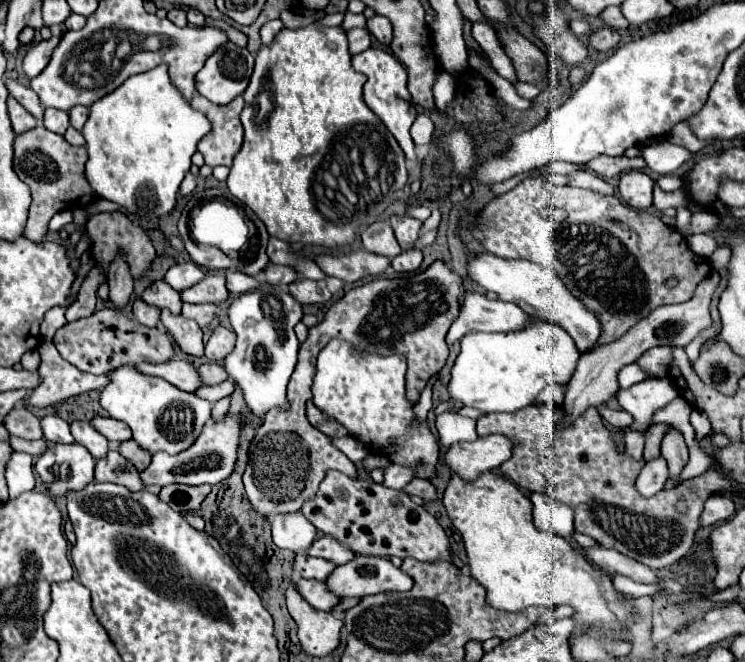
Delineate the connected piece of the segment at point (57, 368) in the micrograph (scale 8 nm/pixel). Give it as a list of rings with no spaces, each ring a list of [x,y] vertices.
[[[50,339],[42,341],[38,347],[38,353],[42,357],[40,363],[40,375],[42,383],[34,389],[34,393],[28,399],[28,405],[32,407],[48,407],[58,401],[64,401],[72,395],[80,395],[92,389],[102,389],[106,385],[106,375],[90,375],[74,365],[70,365],[66,359],[60,357],[54,343]]]

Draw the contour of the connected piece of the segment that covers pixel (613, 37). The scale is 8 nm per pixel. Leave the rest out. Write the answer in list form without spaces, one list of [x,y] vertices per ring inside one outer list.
[[[598,29],[588,37],[590,47],[594,47],[598,51],[614,49],[618,45],[618,41],[620,41],[620,35],[614,29]]]

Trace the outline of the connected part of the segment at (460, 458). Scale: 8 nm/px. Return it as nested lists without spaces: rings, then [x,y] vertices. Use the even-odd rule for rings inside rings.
[[[486,435],[472,443],[454,443],[446,453],[446,463],[452,473],[462,475],[462,479],[476,479],[482,471],[498,469],[504,461],[512,457],[514,441],[506,435]]]

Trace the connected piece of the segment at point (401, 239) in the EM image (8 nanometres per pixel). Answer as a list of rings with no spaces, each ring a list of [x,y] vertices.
[[[392,217],[392,229],[396,233],[396,239],[402,247],[410,247],[416,239],[418,239],[418,233],[420,233],[420,227],[422,227],[422,221],[414,219],[414,217]]]

